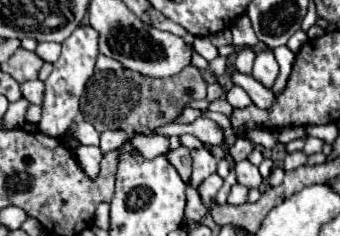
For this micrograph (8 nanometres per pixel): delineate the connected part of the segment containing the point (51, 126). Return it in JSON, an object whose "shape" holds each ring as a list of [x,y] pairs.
{"shape":[[[81,25],[79,29],[75,29],[75,33],[71,33],[71,37],[67,41],[63,41],[61,57],[53,63],[53,71],[45,81],[45,95],[43,95],[43,103],[41,103],[43,113],[41,113],[41,121],[39,121],[39,131],[43,135],[61,139],[71,129],[73,119],[79,113],[79,99],[85,91],[85,83],[93,75],[97,55],[99,55],[97,33],[87,25]]]}

